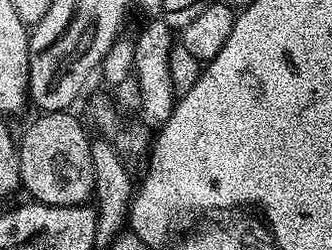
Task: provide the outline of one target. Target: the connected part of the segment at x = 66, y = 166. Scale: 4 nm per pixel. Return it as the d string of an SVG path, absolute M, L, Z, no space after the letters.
M67 110L40 113L40 118L18 139L20 176L18 181L31 193L30 197L47 206L82 206L92 197L92 139L87 130Z

